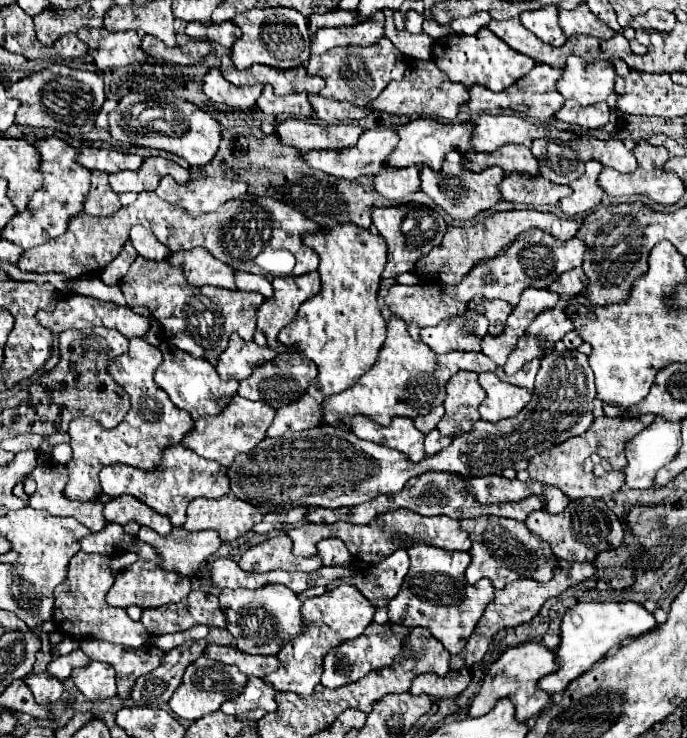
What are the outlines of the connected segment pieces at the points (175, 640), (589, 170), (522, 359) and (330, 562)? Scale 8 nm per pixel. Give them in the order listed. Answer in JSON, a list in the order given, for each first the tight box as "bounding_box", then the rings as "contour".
[{"bounding_box":[161,634,185,652],"contour":[[[167,634],[167,636],[161,636],[161,650],[163,652],[169,652],[171,648],[179,646],[185,642],[185,634]]]},{"bounding_box":[559,162,603,216],"contour":[[[589,162],[585,168],[585,174],[569,184],[573,188],[573,194],[559,202],[559,206],[565,214],[575,216],[579,212],[589,212],[601,202],[603,190],[597,186],[599,172],[601,172],[601,164]]]},{"bounding_box":[503,336,545,374],"contour":[[[523,336],[523,340],[519,340],[515,352],[511,352],[511,356],[507,358],[507,364],[503,366],[503,370],[507,374],[515,374],[525,362],[529,362],[533,358],[541,358],[545,354],[545,350],[539,350],[539,344],[541,344],[539,338]]]},{"bounding_box":[319,538,353,566],"contour":[[[329,538],[319,542],[319,556],[325,566],[345,566],[353,560],[351,552],[339,538]]]}]

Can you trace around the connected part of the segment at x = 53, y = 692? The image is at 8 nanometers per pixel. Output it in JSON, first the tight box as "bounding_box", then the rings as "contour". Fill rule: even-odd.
{"bounding_box":[25,672,63,706],"contour":[[[47,672],[39,674],[39,676],[27,676],[25,682],[31,688],[31,692],[35,696],[35,702],[41,704],[41,706],[49,706],[49,704],[57,702],[63,694],[63,684]]]}

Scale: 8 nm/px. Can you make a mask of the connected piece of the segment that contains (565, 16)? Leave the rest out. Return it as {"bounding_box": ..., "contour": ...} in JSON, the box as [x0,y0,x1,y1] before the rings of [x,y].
{"bounding_box":[559,4,611,38],"contour":[[[581,4],[579,8],[573,10],[563,10],[559,8],[559,24],[565,32],[565,36],[573,36],[573,34],[591,34],[591,36],[599,36],[599,38],[607,38],[611,36],[611,28],[607,24],[603,24],[601,18],[597,18],[587,4]]]}

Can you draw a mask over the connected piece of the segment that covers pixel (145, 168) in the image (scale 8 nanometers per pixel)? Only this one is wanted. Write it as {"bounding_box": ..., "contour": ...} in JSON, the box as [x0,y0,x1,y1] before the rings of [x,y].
{"bounding_box":[109,158,189,192],"contour":[[[143,158],[143,164],[139,170],[123,170],[119,174],[109,174],[109,186],[113,192],[143,192],[143,190],[155,190],[161,176],[171,174],[179,184],[185,184],[189,180],[189,172],[181,168],[179,164],[165,160],[165,158]]]}

